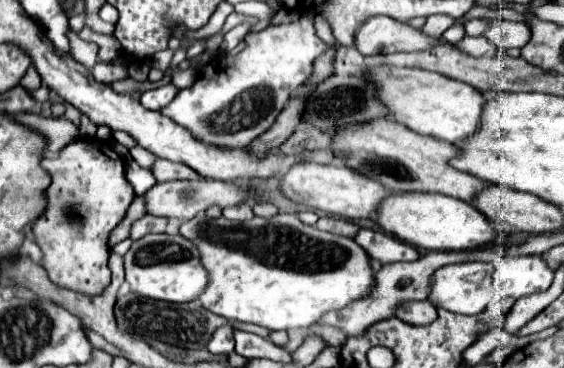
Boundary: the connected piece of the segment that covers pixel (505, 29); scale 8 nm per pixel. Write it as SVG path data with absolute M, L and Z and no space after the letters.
M494 20L486 32L486 38L500 50L522 48L530 40L530 28L526 22L512 20Z

